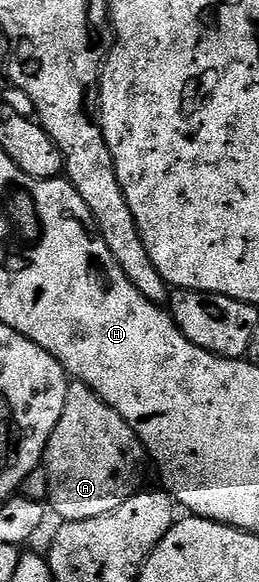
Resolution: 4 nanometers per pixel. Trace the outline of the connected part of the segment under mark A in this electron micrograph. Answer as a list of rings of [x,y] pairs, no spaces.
[[[70,383],[67,390],[67,402],[63,406],[63,414],[51,434],[45,447],[43,466],[49,479],[48,507],[62,521],[82,520],[83,518],[99,518],[99,514],[111,514],[118,506],[123,506],[127,498],[131,498],[142,487],[141,475],[147,468],[147,453],[141,439],[107,406],[107,402],[99,399],[88,386]]]

